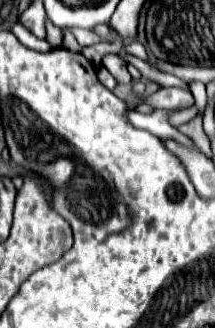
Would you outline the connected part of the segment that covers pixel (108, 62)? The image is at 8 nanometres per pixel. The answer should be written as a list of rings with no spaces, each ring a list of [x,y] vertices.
[[[115,54],[105,56],[103,58],[103,66],[113,74],[117,84],[129,84],[131,82],[131,74],[127,72],[127,64],[119,56],[115,56]]]

